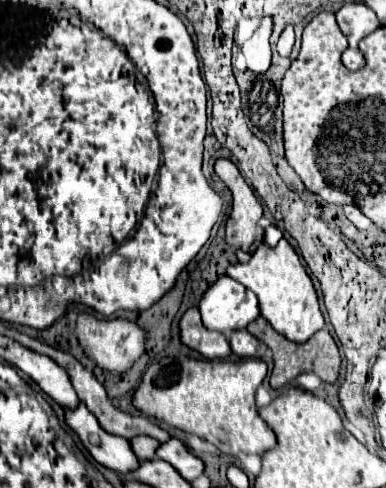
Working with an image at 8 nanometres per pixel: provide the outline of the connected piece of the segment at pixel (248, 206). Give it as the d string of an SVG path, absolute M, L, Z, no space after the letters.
M220 158L214 164L216 176L232 192L232 212L226 224L226 242L244 252L254 252L264 242L264 230L258 226L262 218L262 204L254 196L254 190L244 182L234 162Z

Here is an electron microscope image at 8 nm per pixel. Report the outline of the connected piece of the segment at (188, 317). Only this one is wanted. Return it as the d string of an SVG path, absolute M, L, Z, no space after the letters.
M188 308L180 320L182 342L200 352L204 358L228 358L232 354L230 344L224 334L208 330L202 320L198 308Z

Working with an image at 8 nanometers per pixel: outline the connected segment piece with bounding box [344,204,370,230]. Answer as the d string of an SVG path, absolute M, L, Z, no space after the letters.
M354 204L344 206L344 214L346 214L346 218L348 218L356 228L360 228L360 230L366 230L366 228L370 226L370 220L368 220L368 218L360 212L360 208L354 206Z

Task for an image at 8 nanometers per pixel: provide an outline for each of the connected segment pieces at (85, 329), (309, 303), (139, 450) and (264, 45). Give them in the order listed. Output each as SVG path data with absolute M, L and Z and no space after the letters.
M80 312L74 322L74 332L78 338L78 344L82 346L84 354L102 370L126 374L134 362L144 354L146 350L146 330L132 320L126 318L112 318L112 320L98 320L94 314Z
M284 238L274 248L262 244L252 254L250 262L246 264L238 262L230 266L226 274L238 280L240 284L244 284L248 290L252 290L258 296L262 316L288 340L306 342L312 334L324 328L324 316L320 312L320 304L312 280L306 274L300 256Z
M134 436L130 442L130 448L138 456L138 460L152 460L154 458L154 448L158 448L158 440L148 438L148 436Z
M262 18L256 34L242 44L242 52L246 56L248 70L254 74L264 74L270 68L270 58L272 58L270 42L268 42L270 34L272 34L272 20Z

